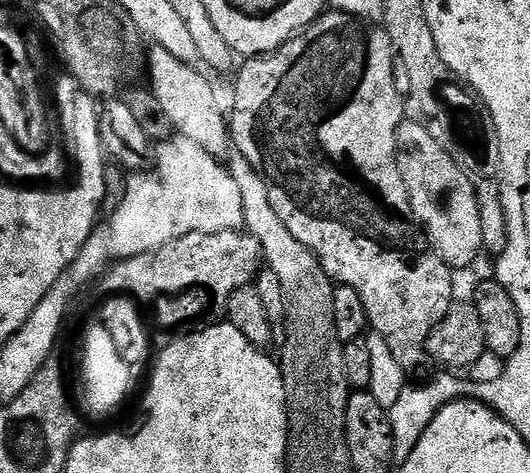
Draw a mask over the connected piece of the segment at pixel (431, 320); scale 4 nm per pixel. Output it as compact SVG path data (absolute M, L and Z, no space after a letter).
M434 252L429 253L427 258L413 262L413 264L401 264L399 260L353 260L353 266L347 266L347 281L349 288L361 290L360 298L365 298L364 306L369 308L367 318L373 318L369 326L379 326L383 333L381 338L393 350L393 358L405 370L412 370L418 366L422 360L425 360L425 347L427 338L431 331L439 325L439 319L445 315L451 308L453 297L451 297L451 275L452 269L444 264Z

